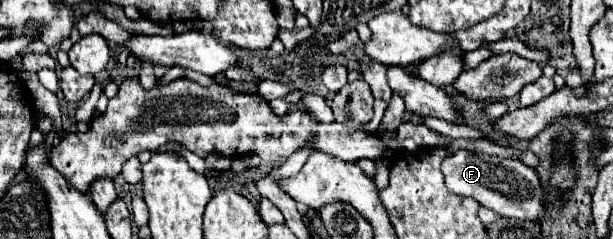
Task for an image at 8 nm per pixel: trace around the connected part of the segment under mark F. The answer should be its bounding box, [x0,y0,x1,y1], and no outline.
[442,149,544,223]

